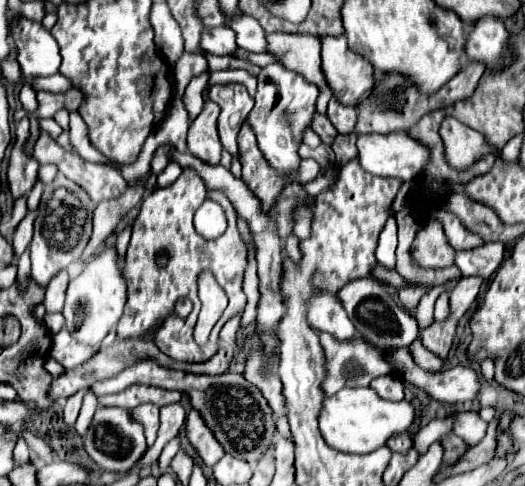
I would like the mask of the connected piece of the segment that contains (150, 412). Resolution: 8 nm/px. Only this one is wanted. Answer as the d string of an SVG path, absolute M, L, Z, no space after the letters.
M140 404L140 406L132 408L130 412L144 426L147 446L152 446L154 440L156 440L156 432L158 432L158 406L154 406L154 404Z

